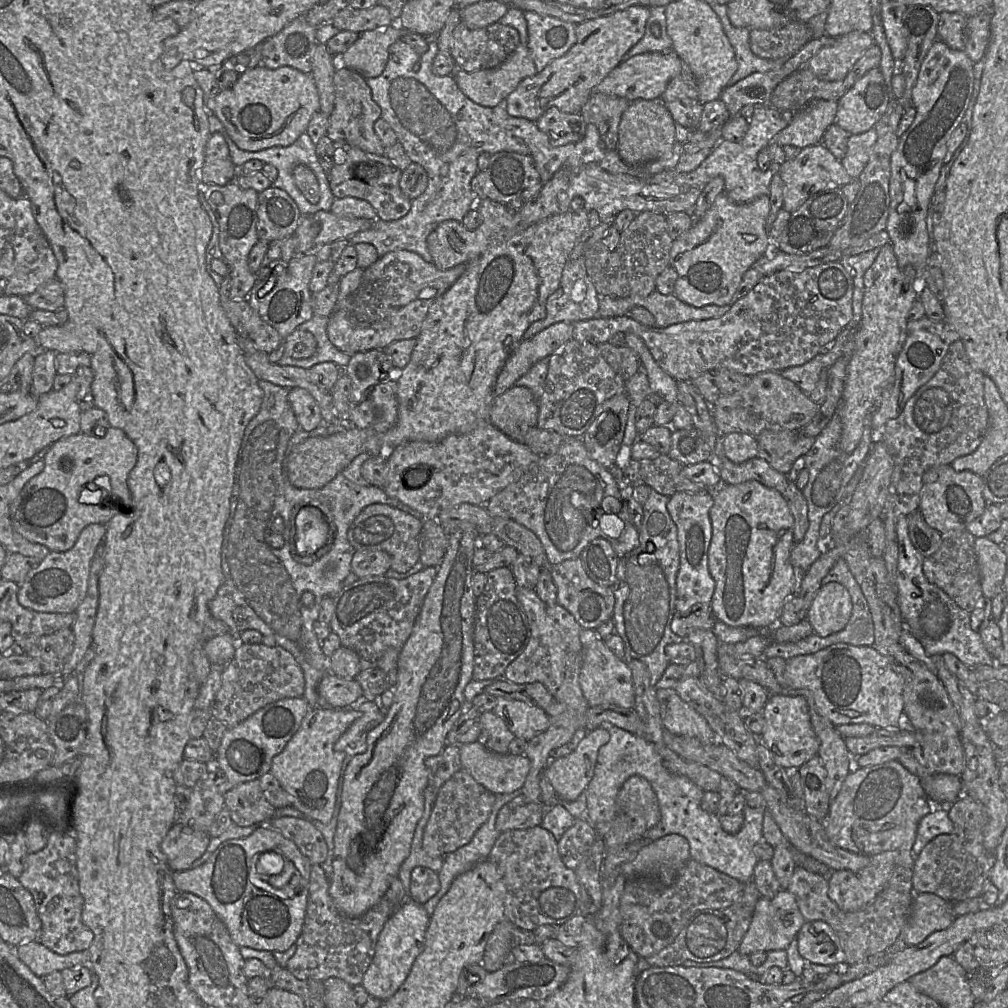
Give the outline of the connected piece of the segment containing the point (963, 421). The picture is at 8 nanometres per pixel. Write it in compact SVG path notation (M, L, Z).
M959 339L949 346L939 370L907 401L901 414L888 421L879 433L872 432L872 442L882 441L893 460L889 494L883 511L886 536L883 558L888 574L894 582L897 577L899 553L896 524L901 516L919 511L923 474L932 467L950 465L955 459L973 453L985 436L989 415L984 401L983 379L984 375L971 366L964 345Z

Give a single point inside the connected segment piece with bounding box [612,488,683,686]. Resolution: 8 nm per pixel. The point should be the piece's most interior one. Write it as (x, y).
(645, 591)

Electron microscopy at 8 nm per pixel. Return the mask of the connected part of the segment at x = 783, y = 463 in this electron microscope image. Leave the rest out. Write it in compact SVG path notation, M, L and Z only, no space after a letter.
M764 430L757 437L758 457L766 460L772 468L786 475L797 458L803 457L813 446L815 437L806 436L799 430Z

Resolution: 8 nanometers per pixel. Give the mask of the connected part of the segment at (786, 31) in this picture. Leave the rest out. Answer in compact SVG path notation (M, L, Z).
M792 22L776 29L751 29L752 52L765 59L791 57L813 39L813 32L804 22Z

